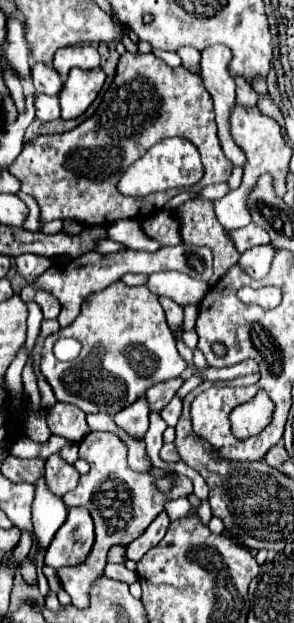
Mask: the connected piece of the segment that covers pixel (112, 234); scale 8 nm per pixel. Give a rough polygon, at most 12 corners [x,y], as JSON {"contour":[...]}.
{"contour":[[137,220],[109,226],[109,238],[129,250],[155,252],[161,244],[147,240]]}

